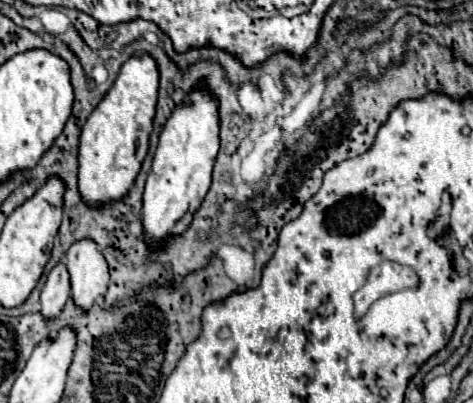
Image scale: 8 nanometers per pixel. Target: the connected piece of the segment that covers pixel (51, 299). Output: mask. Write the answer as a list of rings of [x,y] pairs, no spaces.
[[[58,264],[56,268],[50,270],[48,280],[42,288],[42,296],[40,296],[42,316],[46,316],[46,320],[54,320],[54,316],[60,316],[68,298],[70,298],[70,276],[66,266]]]

